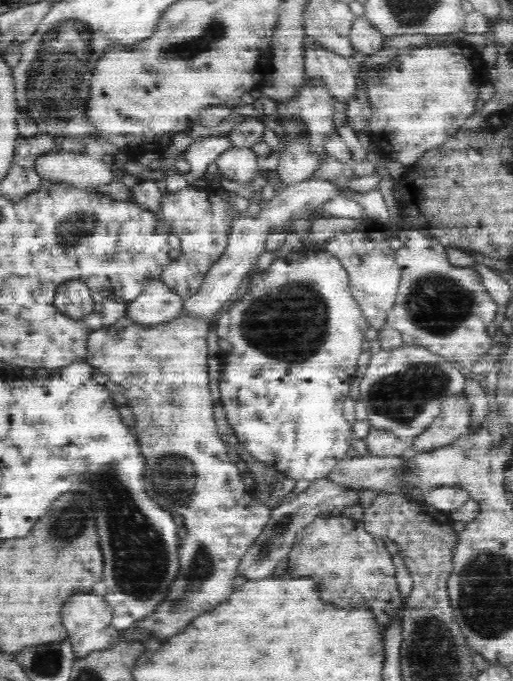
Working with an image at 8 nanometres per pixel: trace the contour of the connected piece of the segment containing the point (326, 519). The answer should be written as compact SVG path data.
M342 513L318 517L302 529L288 555L288 574L318 580L318 592L330 604L342 604L342 608L370 604L378 624L386 630L405 601L398 588L393 556L386 551L385 542L368 535L361 520L345 518Z

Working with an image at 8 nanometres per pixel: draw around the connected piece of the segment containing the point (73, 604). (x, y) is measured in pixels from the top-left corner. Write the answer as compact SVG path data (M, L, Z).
M88 592L88 594L74 594L62 608L62 623L67 630L75 658L84 658L94 650L106 650L119 642L119 630L111 623L114 610L103 596Z

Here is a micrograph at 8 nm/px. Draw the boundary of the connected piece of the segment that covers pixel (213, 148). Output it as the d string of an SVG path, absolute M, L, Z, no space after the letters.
M228 135L224 136L206 136L199 138L183 153L184 161L190 164L190 171L184 174L190 186L193 186L197 178L202 179L206 174L206 168L209 164L215 162L216 158L232 148L232 142Z

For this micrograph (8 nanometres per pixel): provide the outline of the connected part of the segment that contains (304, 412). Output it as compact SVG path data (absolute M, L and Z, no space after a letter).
M310 252L308 256L300 260L278 260L270 264L268 269L254 273L246 293L236 302L229 304L221 312L217 320L217 335L219 345L219 360L222 360L222 376L220 376L220 394L222 404L228 416L228 422L234 428L234 434L238 436L240 444L258 460L266 464L274 464L278 470L287 475L287 478L296 481L316 481L327 478L330 472L335 470L336 464L346 457L348 448L355 436L352 425L344 418L343 400L350 396L350 384L356 378L358 372L358 356L362 356L362 344L364 344L364 332L370 328L366 324L366 318L362 316L362 310L358 302L354 300L349 287L350 278L342 263L326 252Z

